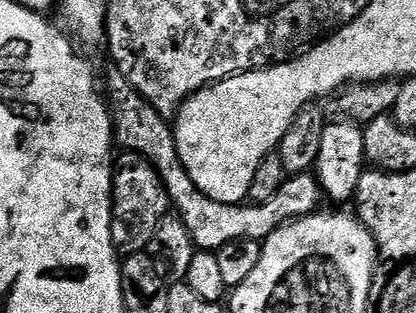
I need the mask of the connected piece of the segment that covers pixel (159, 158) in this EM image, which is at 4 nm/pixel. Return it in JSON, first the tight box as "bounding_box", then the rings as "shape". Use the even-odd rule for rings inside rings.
{"bounding_box":[105,71,324,251],"shape":[[[111,71],[108,75],[105,89],[109,94],[114,144],[118,148],[120,145],[121,148],[128,149],[131,155],[141,155],[142,160],[148,161],[157,171],[167,192],[170,208],[179,214],[185,227],[189,227],[189,235],[200,250],[214,251],[225,247],[225,243],[233,243],[233,239],[253,239],[262,243],[269,235],[273,235],[275,229],[290,225],[302,217],[310,217],[320,208],[319,201],[324,200],[323,189],[311,171],[290,174],[287,181],[281,183],[281,191],[277,191],[277,195],[273,195],[269,203],[226,205],[209,199],[209,195],[195,186],[193,179],[179,162],[172,122],[160,115],[117,71]]]}

